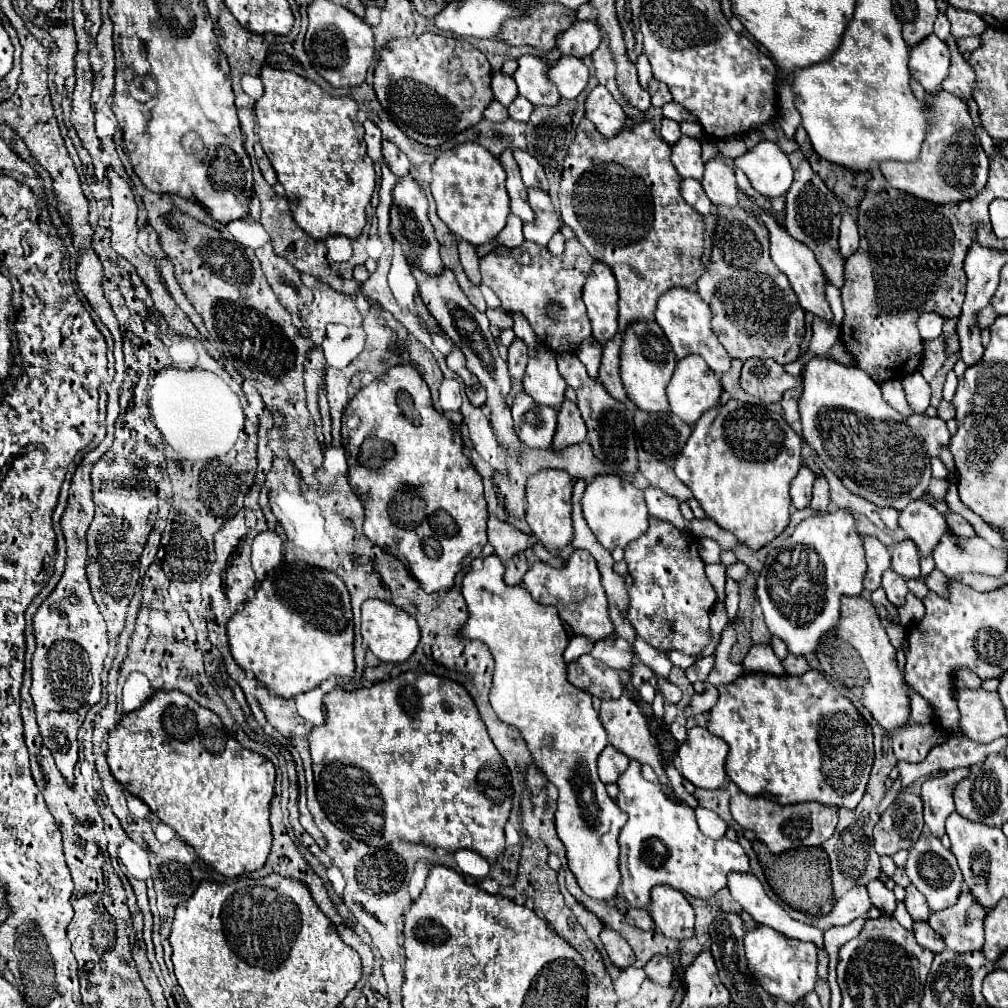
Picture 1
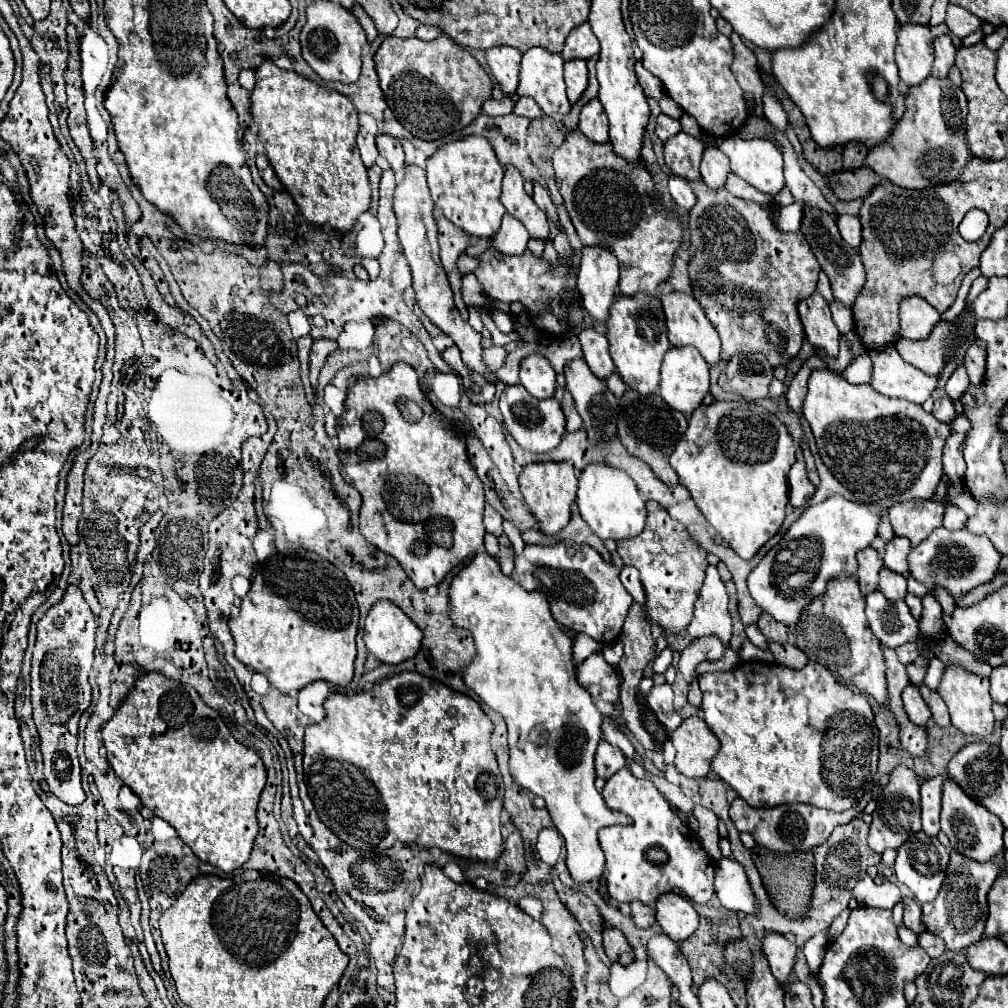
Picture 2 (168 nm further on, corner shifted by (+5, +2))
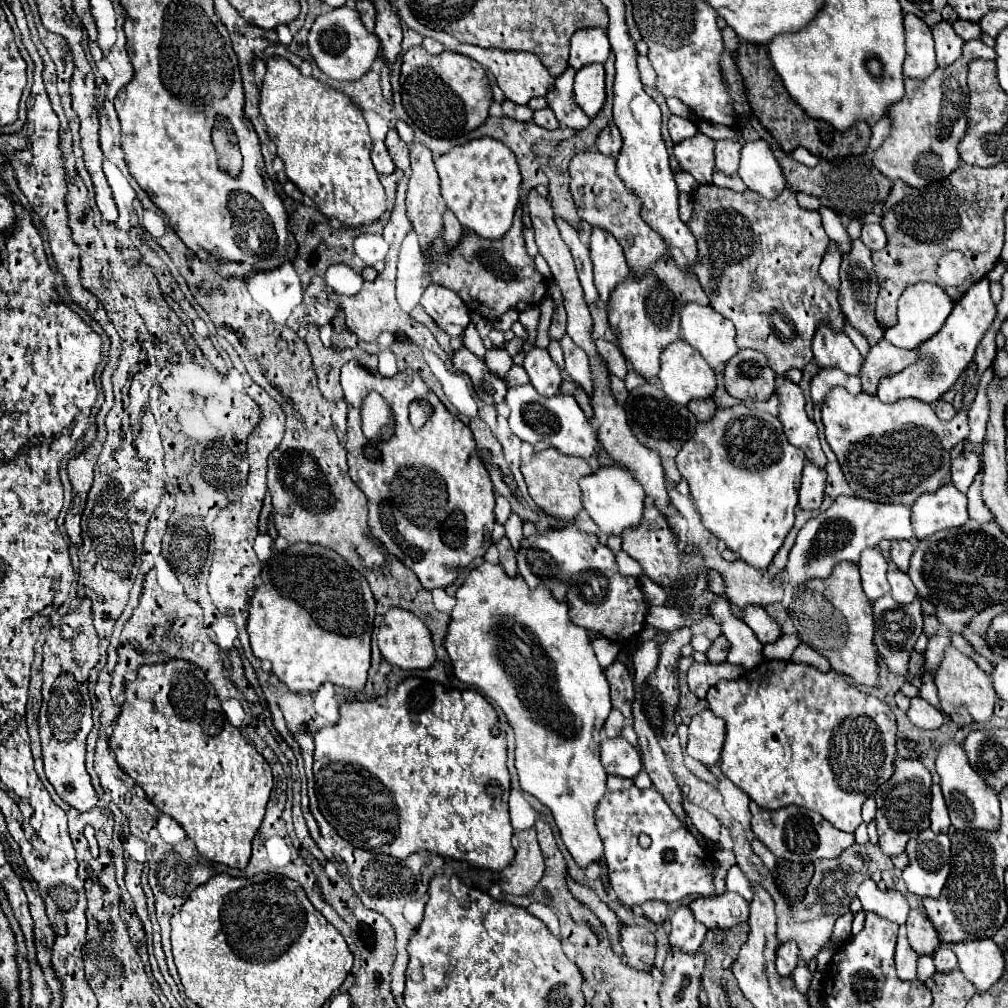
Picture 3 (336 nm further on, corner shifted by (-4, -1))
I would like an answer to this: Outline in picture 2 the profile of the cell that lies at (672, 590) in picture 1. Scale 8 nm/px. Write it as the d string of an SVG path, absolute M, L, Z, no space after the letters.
M656 501L646 503L646 527L640 535L618 541L618 553L624 565L632 565L640 571L640 579L646 591L646 611L652 625L660 625L664 631L684 633L694 613L694 601L698 599L704 571L708 567L704 549L686 533L686 527L672 519L666 509Z

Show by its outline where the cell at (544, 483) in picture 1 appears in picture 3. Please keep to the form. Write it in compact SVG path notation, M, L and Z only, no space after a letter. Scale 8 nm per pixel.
M555 448L543 450L539 454L533 454L531 462L521 466L521 472L525 476L529 496L533 502L551 518L559 522L573 522L577 512L583 508L581 506L581 488L579 488L579 478L591 474L589 464L583 458L571 458L555 452Z

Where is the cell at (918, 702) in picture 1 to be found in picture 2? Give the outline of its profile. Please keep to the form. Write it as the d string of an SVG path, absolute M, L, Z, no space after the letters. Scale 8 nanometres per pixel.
M908 685L902 693L902 701L904 701L904 711L908 715L908 719L914 723L914 725L926 725L928 719L930 719L930 709L928 705L924 703L920 691L914 687L914 685Z

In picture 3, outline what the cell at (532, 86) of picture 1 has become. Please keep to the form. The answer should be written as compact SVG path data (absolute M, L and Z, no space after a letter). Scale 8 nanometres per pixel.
M569 66L561 76L553 80L551 92L547 92L547 104L555 112L561 126L581 130L589 124L589 116L575 104L573 76L575 76L575 68Z

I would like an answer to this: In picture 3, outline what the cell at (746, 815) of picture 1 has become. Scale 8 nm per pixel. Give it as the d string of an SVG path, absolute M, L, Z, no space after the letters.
M755 802L749 804L751 810L751 830L757 840L761 840L777 858L793 860L793 862L815 862L819 858L835 858L847 846L855 842L851 832L839 832L833 824L829 824L821 814L801 808L801 806L785 806L779 810L763 810Z

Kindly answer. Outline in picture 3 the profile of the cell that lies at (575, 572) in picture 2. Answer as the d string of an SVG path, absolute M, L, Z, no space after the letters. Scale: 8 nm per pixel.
M567 524L547 534L525 538L517 552L517 566L529 588L545 584L559 602L565 602L571 622L581 628L621 642L635 636L645 626L647 604L637 580L619 574L615 554L599 544L595 534L581 532L577 526Z

